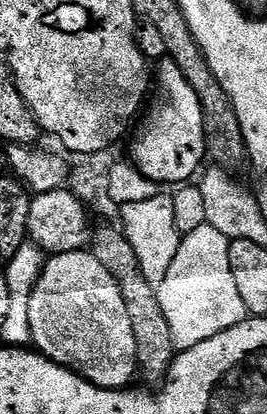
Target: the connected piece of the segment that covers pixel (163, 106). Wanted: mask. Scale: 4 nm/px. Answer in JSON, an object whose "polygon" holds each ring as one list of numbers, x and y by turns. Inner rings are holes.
{"polygon":[[165,57,159,60,157,67,160,68,154,71,154,94,147,108,148,116,146,111,144,124,135,128,136,136,135,131,131,136,130,159,143,175,150,177,150,181,161,185,184,185,191,180,188,178,192,174,195,176,201,170,200,162,206,159,202,105,198,101,198,93,194,93,190,81,182,77,182,69,178,69,175,61]]}

